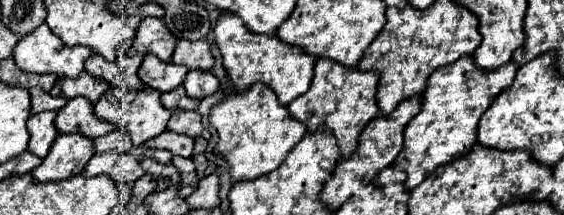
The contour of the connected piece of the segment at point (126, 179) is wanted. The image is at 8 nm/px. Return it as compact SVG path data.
M107 151L103 155L93 155L87 167L81 173L83 177L95 177L95 175L109 175L115 183L133 185L139 177L145 175L139 161L133 159L127 153Z

